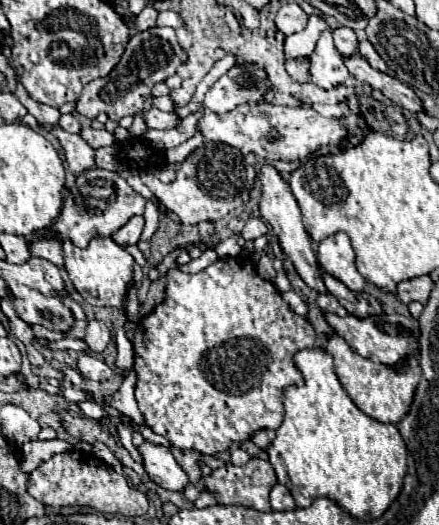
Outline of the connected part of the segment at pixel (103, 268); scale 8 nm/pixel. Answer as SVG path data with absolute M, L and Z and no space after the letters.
M101 238L89 242L87 248L77 248L71 240L63 240L63 260L65 270L75 286L75 290L91 304L105 306L105 308L121 308L123 296L127 292L127 282L133 276L133 264L135 260L131 254L127 254L119 244L113 242L113 238Z

